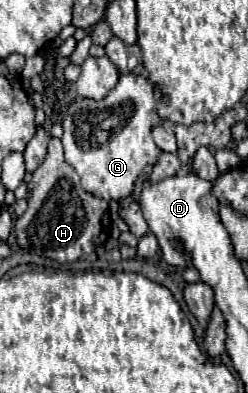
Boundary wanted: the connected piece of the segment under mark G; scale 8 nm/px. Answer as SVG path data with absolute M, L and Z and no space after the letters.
M121 75L117 85L101 101L77 97L63 115L63 149L67 163L81 179L81 187L101 199L123 199L133 193L135 181L143 173L145 165L155 165L159 159L159 147L153 141L151 131L163 125L157 113L159 97L157 87L143 75Z

